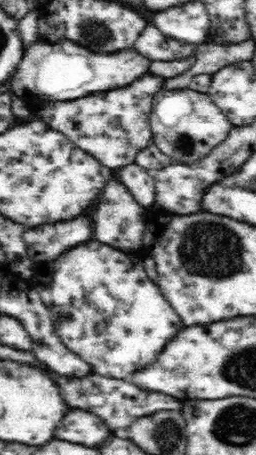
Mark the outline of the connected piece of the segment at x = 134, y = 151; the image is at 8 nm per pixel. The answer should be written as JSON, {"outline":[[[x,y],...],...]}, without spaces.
{"outline":[[[145,76],[145,80],[137,80],[137,84],[129,84],[129,88],[97,92],[75,100],[53,102],[39,95],[39,108],[35,118],[48,124],[53,130],[62,132],[79,148],[97,157],[103,165],[117,169],[131,164],[136,156],[147,145],[153,142],[150,116],[153,110],[153,96],[161,88],[161,80],[153,76]]]}

